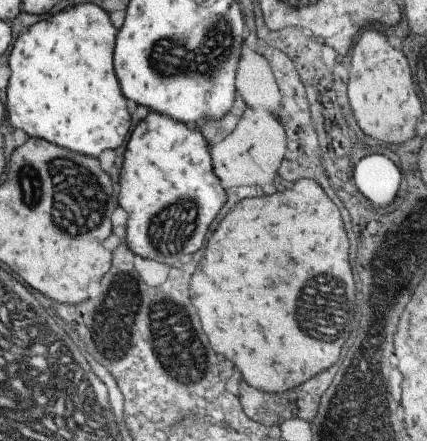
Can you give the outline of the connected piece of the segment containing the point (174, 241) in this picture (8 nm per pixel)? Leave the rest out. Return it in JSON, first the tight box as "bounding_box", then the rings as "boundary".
{"bounding_box":[119,110,226,267],"boundary":[[[150,110],[146,118],[134,128],[126,144],[123,163],[119,172],[120,206],[128,212],[128,230],[125,242],[140,257],[152,259],[172,267],[180,258],[194,254],[206,240],[210,224],[226,204],[226,192],[214,176],[212,157],[206,146],[205,136],[196,126],[189,127],[171,116]]]}

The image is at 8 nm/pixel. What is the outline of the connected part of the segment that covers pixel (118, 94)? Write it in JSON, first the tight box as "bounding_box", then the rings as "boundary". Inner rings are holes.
{"bounding_box":[5,2,131,158],"boundary":[[[78,2],[68,10],[35,19],[28,32],[16,39],[9,57],[11,75],[5,107],[11,125],[30,137],[43,138],[75,153],[96,158],[105,150],[115,150],[124,144],[130,132],[131,117],[113,63],[118,31],[110,21],[109,12],[93,2]]]}

